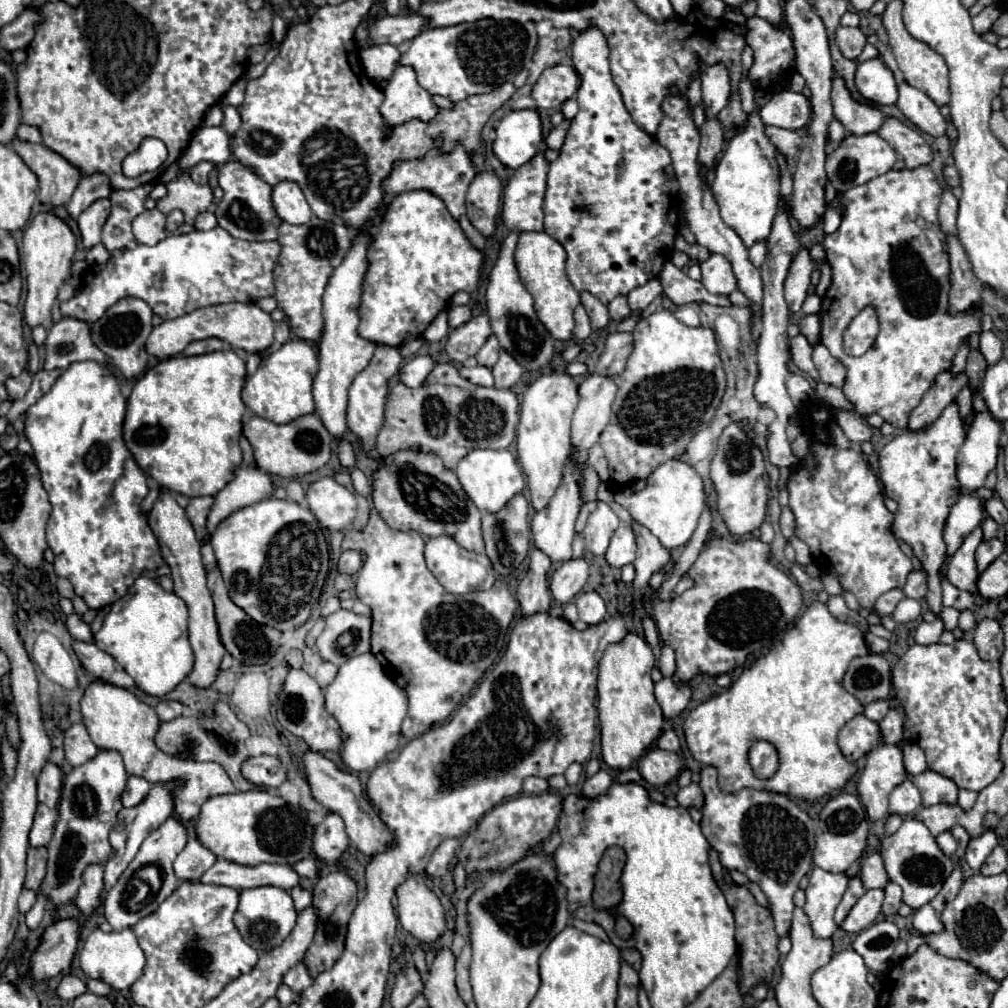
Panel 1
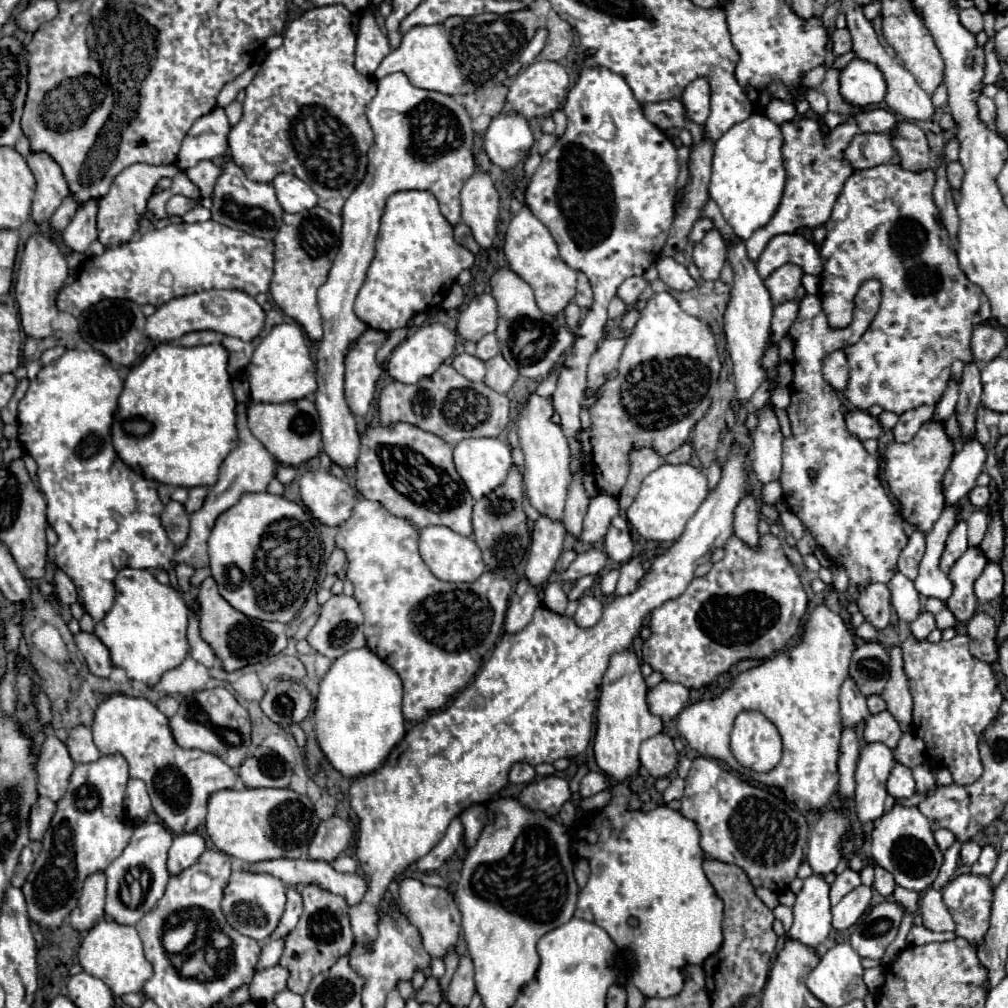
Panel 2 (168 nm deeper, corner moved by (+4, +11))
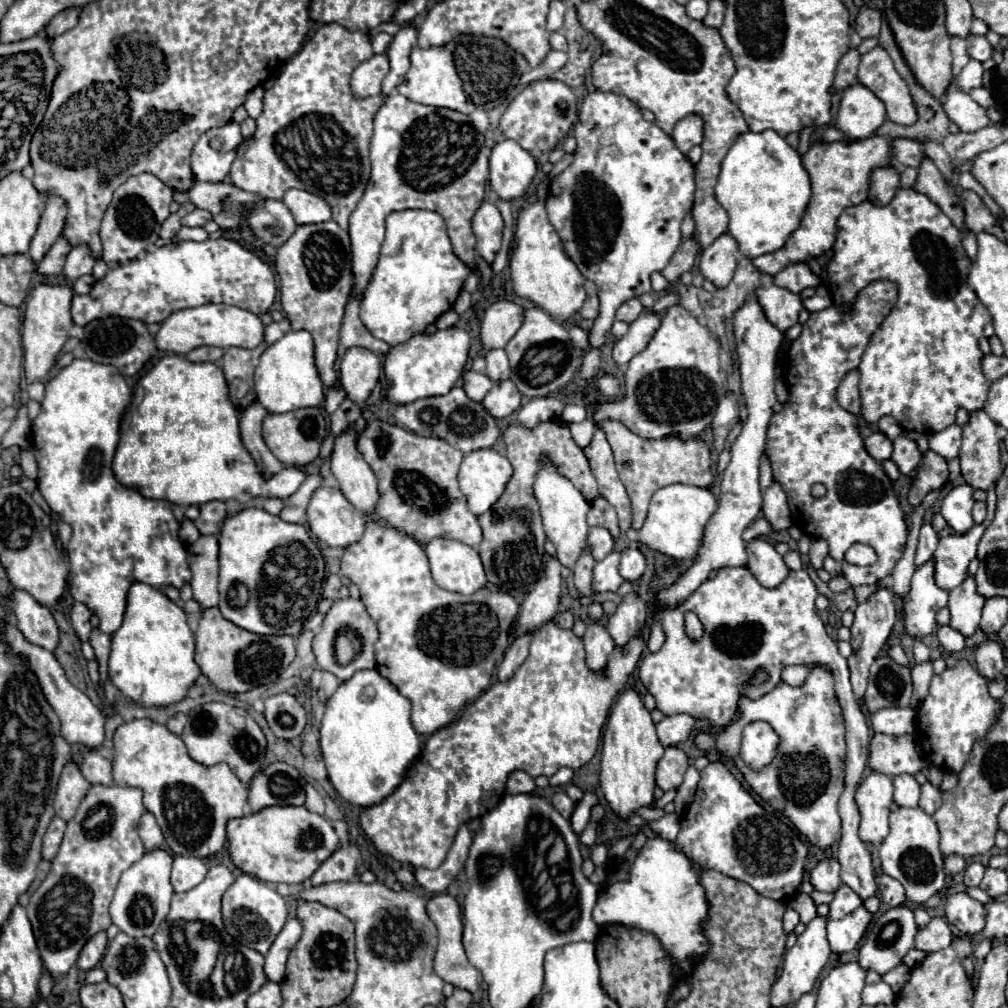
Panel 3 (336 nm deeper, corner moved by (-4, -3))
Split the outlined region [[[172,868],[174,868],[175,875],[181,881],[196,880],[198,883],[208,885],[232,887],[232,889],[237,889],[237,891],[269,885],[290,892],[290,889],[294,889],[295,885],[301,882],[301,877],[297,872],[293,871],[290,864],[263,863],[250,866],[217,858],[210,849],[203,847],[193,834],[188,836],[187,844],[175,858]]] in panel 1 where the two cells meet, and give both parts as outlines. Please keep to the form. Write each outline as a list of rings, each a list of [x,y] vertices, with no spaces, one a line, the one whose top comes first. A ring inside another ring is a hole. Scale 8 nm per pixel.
[[[190,834],[183,851],[175,858],[172,868],[175,875],[182,880],[198,880],[207,869],[215,864],[218,858],[210,849],[206,849],[197,840],[196,836]]]
[[[218,858],[197,881],[232,887],[237,891],[269,885],[290,892],[290,889],[301,882],[301,877],[293,871],[290,864],[263,863],[250,866]]]

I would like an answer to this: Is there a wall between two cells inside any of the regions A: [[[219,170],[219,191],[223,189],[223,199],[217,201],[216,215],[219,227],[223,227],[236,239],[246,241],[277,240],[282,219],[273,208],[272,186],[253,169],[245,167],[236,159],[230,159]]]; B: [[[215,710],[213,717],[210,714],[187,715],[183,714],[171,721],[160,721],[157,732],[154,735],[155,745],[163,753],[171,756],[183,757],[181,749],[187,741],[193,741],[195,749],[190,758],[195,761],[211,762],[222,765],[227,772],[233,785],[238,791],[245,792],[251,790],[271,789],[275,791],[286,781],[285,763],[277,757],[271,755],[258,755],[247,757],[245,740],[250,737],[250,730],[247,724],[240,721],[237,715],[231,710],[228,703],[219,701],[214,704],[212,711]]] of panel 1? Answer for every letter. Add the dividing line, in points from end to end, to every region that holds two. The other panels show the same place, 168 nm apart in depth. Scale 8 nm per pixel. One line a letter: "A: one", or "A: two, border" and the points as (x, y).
A: one
B: two, border (246, 758), (241, 764), (240, 772), (248, 780), (261, 788)

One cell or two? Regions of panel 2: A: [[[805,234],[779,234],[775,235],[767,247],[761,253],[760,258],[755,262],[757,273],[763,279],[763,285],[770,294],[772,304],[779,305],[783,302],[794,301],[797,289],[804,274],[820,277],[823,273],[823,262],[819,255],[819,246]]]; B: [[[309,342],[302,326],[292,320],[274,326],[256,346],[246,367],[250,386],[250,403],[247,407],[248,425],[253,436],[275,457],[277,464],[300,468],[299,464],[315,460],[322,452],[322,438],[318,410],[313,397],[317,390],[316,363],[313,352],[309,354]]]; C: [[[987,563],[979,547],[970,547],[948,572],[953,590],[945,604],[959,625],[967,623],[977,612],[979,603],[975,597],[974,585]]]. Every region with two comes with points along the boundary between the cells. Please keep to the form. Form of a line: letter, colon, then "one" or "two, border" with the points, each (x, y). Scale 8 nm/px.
A: two, border (804, 273), (794, 263), (785, 263), (771, 271), (763, 279)
B: two, border (312, 398), (307, 396), (277, 403), (250, 401)
C: one

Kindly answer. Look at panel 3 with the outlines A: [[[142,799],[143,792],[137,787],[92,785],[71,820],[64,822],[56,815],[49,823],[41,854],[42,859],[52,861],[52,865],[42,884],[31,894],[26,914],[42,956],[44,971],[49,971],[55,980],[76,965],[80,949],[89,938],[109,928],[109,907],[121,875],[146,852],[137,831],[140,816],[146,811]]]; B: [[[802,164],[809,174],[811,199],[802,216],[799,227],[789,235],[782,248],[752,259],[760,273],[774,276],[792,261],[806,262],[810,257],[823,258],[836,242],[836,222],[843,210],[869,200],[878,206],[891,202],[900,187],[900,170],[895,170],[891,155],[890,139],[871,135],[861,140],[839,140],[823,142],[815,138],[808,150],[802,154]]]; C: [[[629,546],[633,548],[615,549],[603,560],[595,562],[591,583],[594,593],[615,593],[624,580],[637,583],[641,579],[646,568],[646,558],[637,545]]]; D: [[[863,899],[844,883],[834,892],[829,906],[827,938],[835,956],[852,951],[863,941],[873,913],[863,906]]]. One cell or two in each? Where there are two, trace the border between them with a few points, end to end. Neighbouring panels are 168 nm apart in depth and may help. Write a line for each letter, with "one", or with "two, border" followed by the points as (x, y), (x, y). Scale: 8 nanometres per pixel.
A: two, border (66, 822), (62, 839), (52, 860)
B: two, border (893, 164), (878, 165), (870, 172), (868, 198)
C: two, border (620, 550), (617, 568), (618, 573), (624, 579)
D: two, border (862, 905), (859, 905), (839, 919), (829, 919)

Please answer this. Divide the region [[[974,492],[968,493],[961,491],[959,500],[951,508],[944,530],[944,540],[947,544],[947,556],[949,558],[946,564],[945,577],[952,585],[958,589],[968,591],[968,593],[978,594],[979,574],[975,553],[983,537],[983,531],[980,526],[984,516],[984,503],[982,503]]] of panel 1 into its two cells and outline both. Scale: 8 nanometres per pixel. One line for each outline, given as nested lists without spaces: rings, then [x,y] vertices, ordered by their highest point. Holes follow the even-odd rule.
[[[961,491],[959,500],[951,508],[944,530],[944,540],[947,544],[947,556],[951,558],[963,540],[976,527],[980,526],[984,516],[984,503],[974,492]]]
[[[981,526],[976,527],[963,540],[946,564],[945,577],[958,589],[978,594],[979,574],[975,553],[984,540]]]

